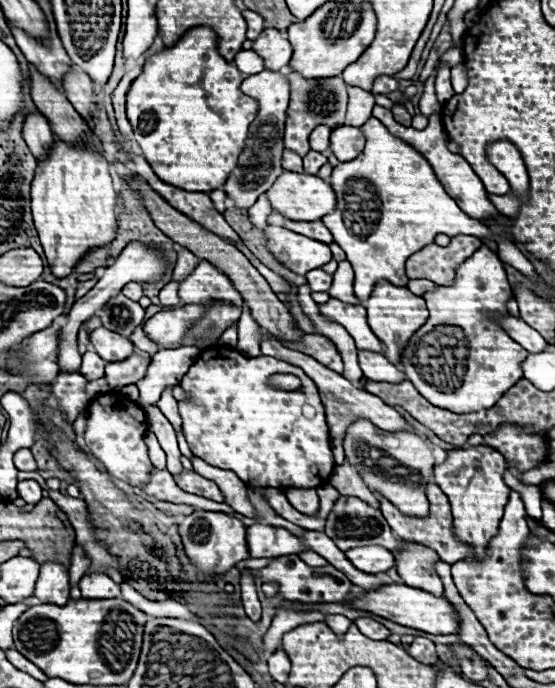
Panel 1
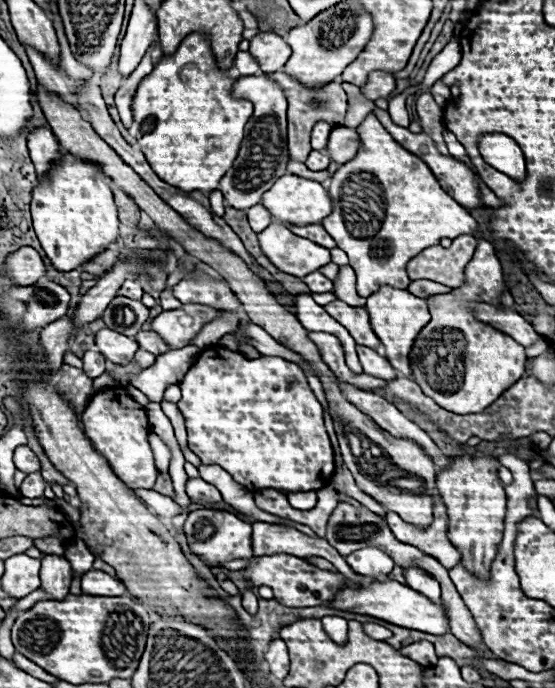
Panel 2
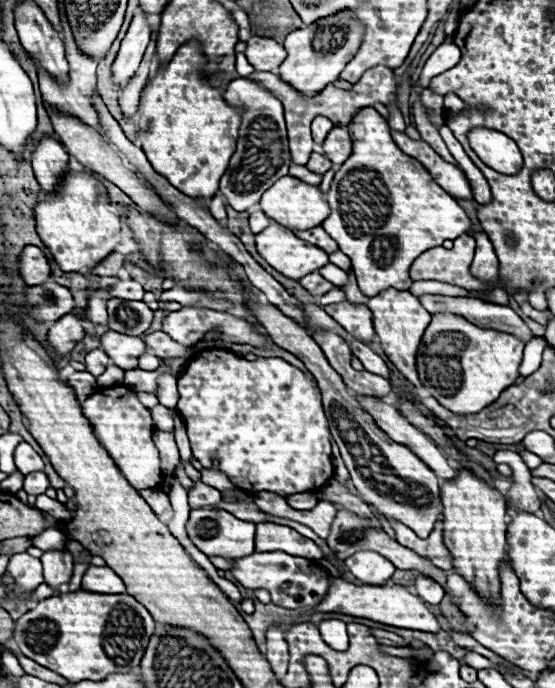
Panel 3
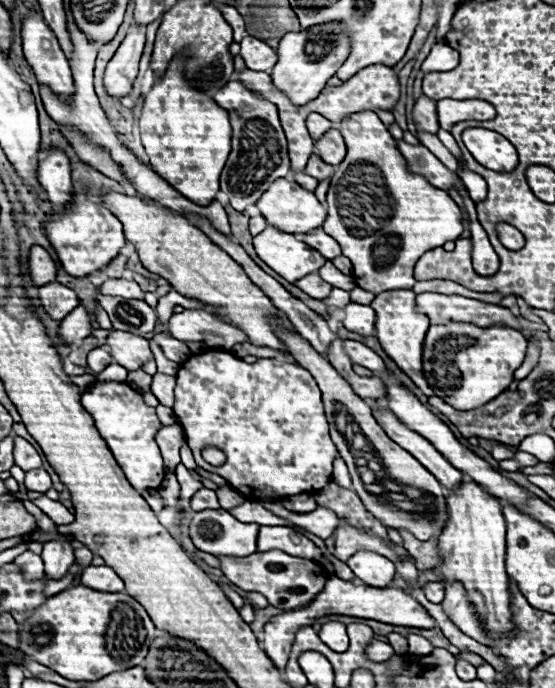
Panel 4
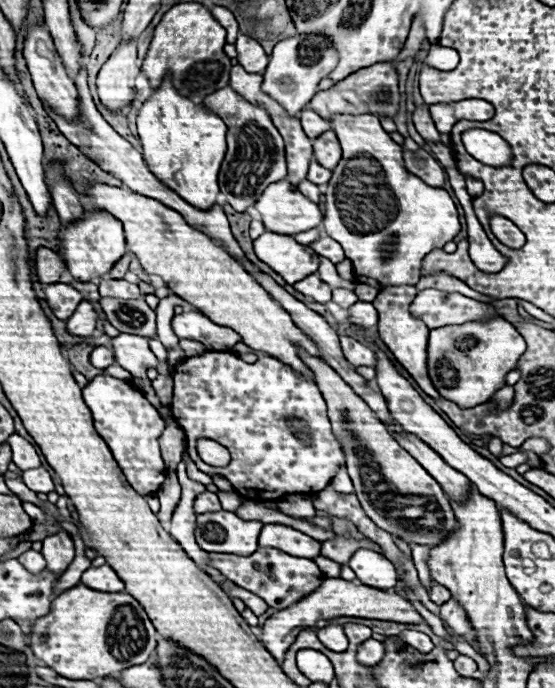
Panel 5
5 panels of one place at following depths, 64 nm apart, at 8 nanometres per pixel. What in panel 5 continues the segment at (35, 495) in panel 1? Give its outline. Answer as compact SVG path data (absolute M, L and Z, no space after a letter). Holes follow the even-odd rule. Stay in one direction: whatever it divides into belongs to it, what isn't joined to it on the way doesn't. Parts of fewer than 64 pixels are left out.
M32 468L32 470L26 470L22 474L22 480L24 484L34 490L34 492L42 492L42 494L48 494L54 490L54 484L52 484L52 478L50 474L44 470L44 468Z

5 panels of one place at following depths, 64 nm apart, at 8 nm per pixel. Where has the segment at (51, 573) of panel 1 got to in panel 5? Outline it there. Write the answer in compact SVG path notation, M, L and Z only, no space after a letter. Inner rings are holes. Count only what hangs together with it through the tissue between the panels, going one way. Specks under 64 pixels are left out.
M64 530L48 536L44 540L44 548L42 548L42 556L46 558L46 568L50 572L64 572L68 568L68 564L74 560L74 544L70 534L66 534Z

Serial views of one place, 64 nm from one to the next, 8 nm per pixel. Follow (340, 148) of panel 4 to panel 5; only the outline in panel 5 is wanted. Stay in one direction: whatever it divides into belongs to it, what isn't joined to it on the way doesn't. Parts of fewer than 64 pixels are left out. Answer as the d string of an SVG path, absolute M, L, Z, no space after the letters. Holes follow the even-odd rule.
M332 130L314 138L312 146L314 146L314 158L320 164L324 164L324 168L336 168L336 164L342 160L342 148Z

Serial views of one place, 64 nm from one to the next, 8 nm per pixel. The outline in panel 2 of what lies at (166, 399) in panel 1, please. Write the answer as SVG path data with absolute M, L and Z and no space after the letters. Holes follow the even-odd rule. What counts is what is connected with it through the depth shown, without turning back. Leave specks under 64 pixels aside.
M160 402L160 406L162 406L164 414L170 418L172 426L174 426L174 433L181 450L187 448L187 431L182 413L176 408L176 404L170 404L170 402Z

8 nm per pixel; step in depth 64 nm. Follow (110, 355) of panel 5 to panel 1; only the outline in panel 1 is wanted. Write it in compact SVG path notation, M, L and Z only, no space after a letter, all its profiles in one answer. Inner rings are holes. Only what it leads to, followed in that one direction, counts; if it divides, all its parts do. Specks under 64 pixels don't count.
M86 352L86 354L82 354L80 374L86 380L98 380L104 376L104 366L106 366L106 362L96 352Z

